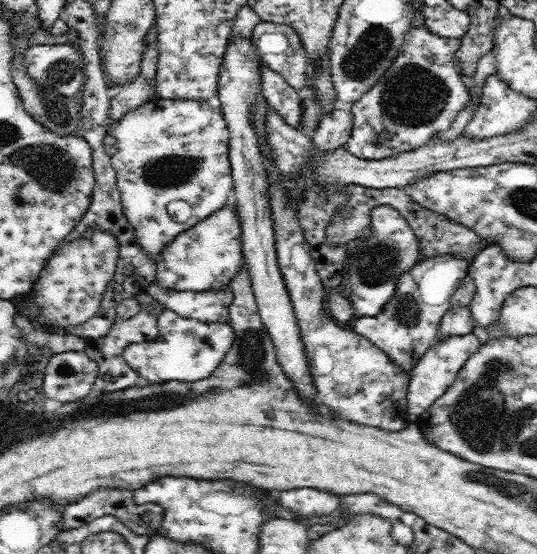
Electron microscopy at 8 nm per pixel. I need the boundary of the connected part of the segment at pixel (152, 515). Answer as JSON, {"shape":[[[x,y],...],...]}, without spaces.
{"shape":[[[97,490],[89,496],[85,496],[81,502],[64,505],[62,508],[62,521],[60,528],[71,530],[79,528],[94,518],[105,515],[113,515],[123,521],[123,524],[130,528],[139,536],[154,535],[161,528],[161,522],[164,517],[164,508],[156,502],[147,502],[147,504],[137,504],[133,498],[131,490]]]}

